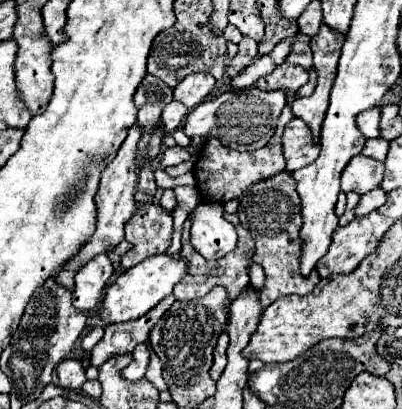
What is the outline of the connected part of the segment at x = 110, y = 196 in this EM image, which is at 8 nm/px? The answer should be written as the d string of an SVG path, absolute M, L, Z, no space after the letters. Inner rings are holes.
M134 125L128 131L126 141L120 145L116 157L112 159L112 163L102 171L100 175L100 185L96 191L96 231L92 233L92 237L80 247L80 251L68 261L68 265L64 265L64 269L56 275L56 281L60 281L62 285L68 285L68 289L74 287L74 273L78 273L78 269L84 265L84 261L90 261L94 255L98 253L108 253L114 245L118 245L124 239L124 223L132 217L132 213L136 213L136 201L134 201L134 185L136 185L136 143L140 139L140 129L138 125Z

